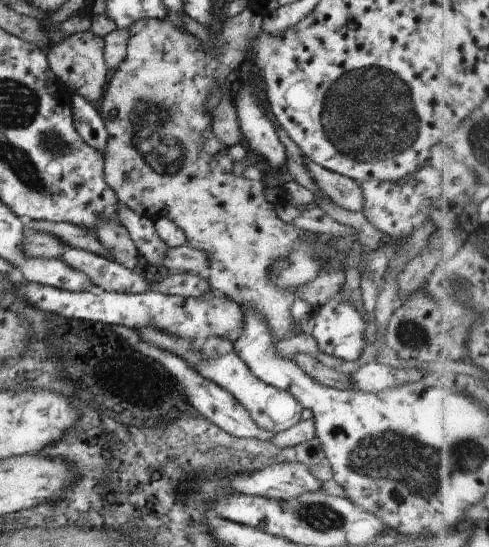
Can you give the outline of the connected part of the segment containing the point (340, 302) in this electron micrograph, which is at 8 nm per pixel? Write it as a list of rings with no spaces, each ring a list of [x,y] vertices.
[[[339,291],[330,300],[315,303],[313,308],[313,329],[311,335],[316,341],[319,351],[337,357],[342,361],[356,361],[365,349],[363,341],[363,331],[365,329],[365,320],[359,316],[355,307],[346,296]]]

